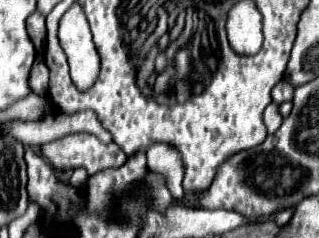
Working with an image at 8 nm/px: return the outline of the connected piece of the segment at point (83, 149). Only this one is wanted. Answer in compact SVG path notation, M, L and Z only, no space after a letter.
M75 133L43 143L41 155L59 171L85 167L89 175L107 167L119 167L127 159L121 147L115 143L105 145L89 133Z

